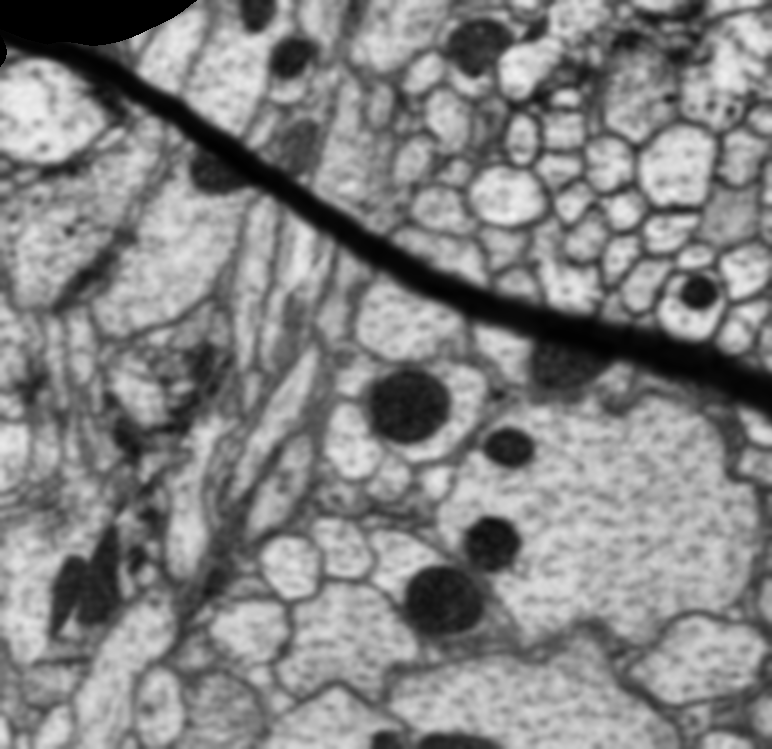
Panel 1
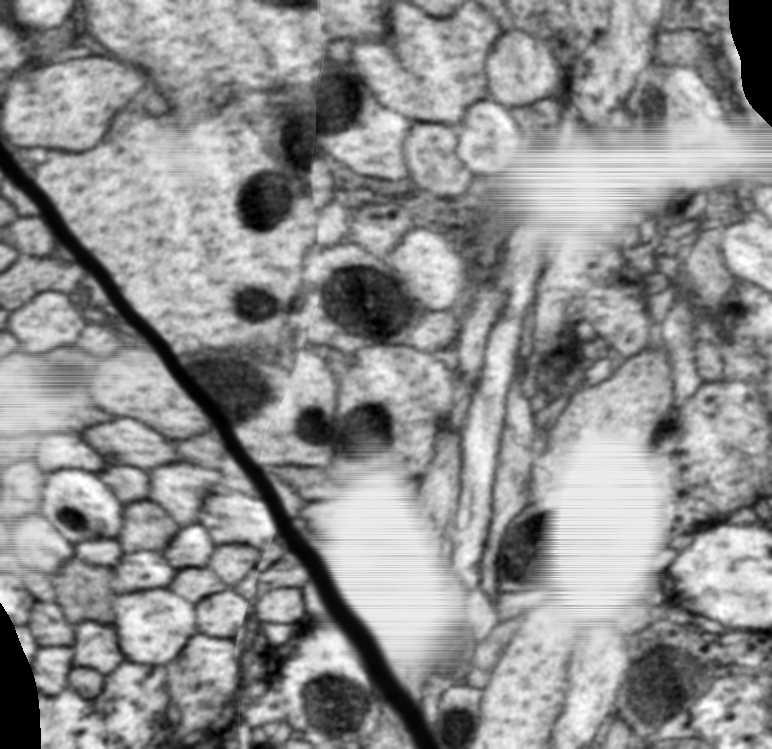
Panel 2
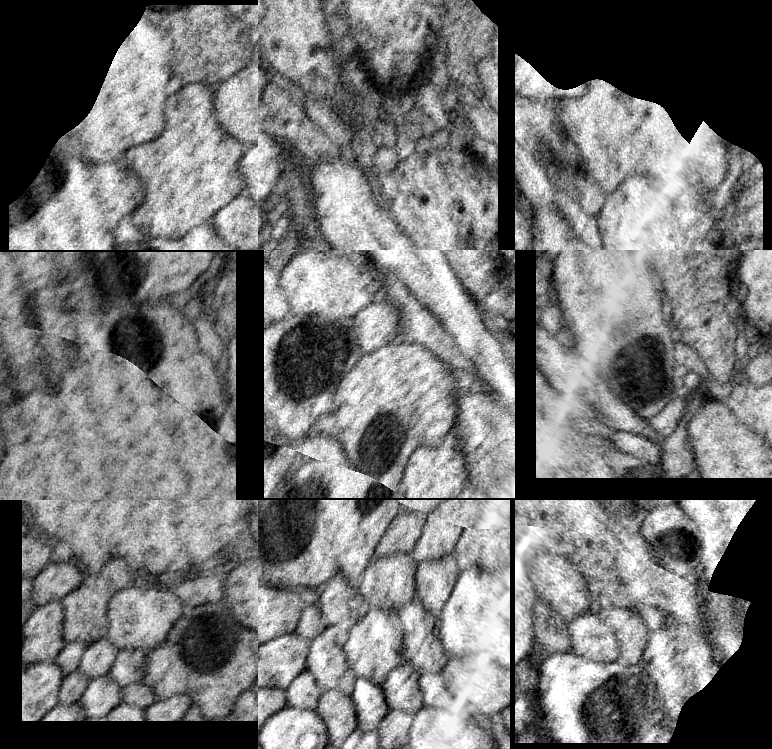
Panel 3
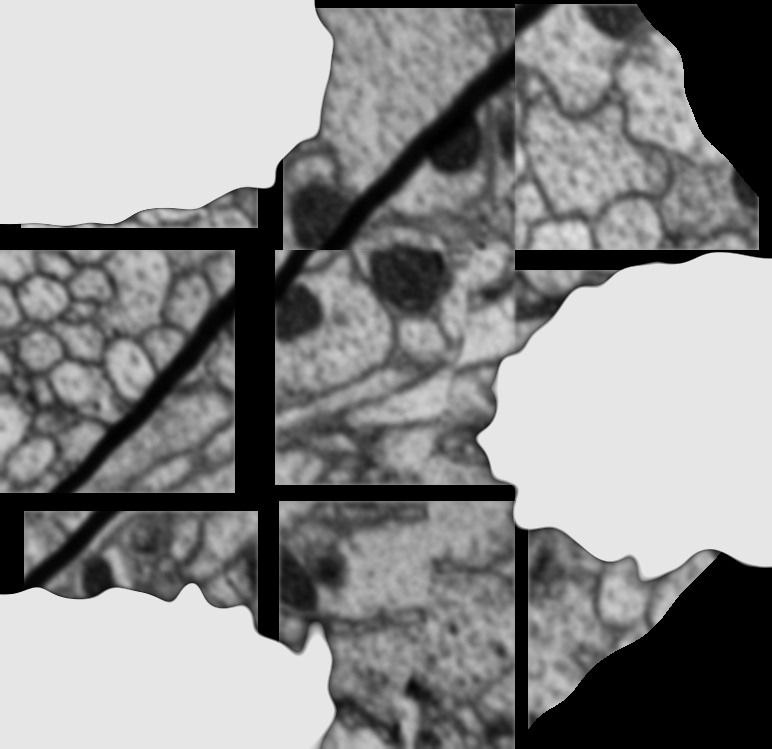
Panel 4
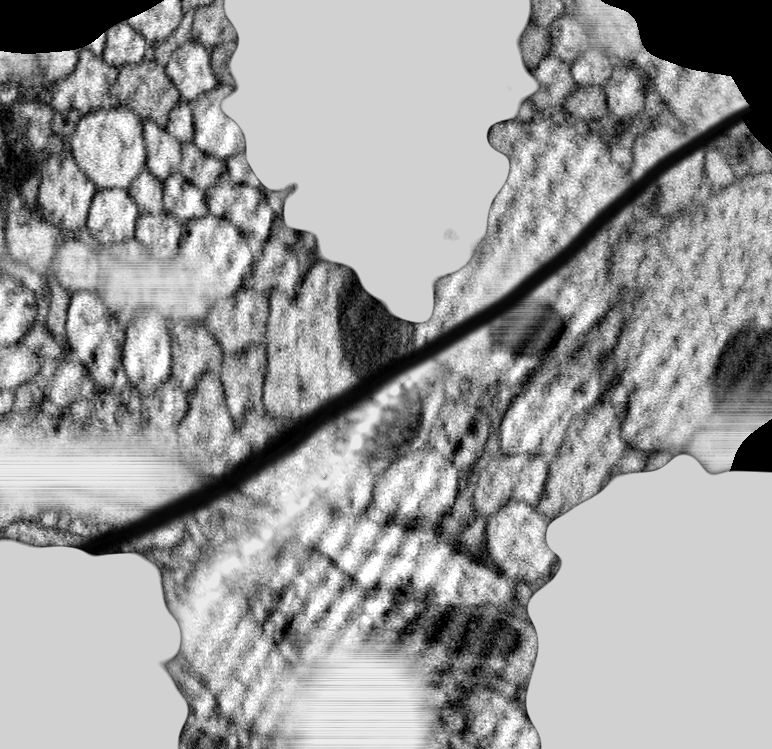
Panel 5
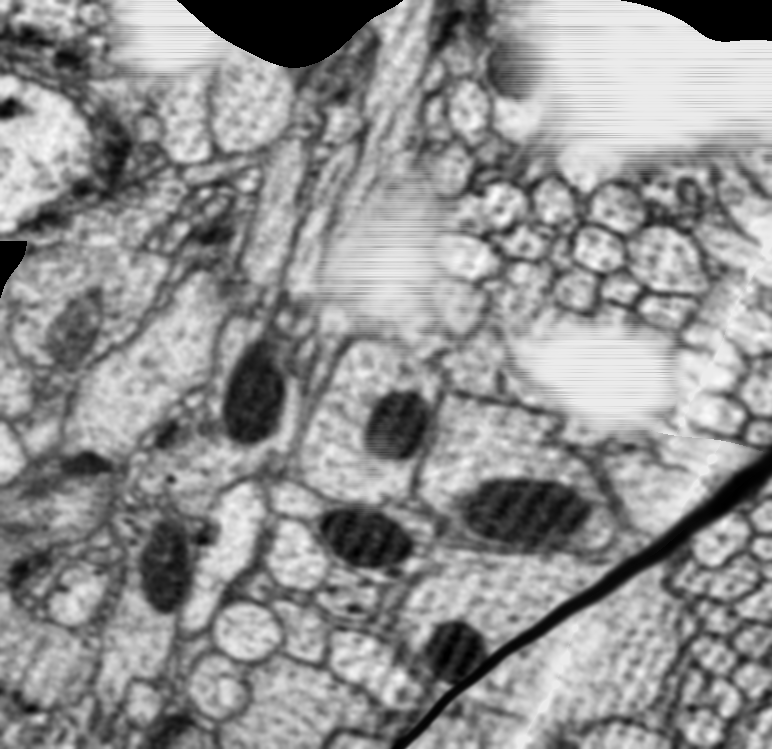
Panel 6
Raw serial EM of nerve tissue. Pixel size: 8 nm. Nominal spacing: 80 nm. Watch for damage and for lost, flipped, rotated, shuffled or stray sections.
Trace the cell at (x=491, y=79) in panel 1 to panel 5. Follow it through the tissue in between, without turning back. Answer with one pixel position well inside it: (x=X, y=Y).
(x=4, y=366)

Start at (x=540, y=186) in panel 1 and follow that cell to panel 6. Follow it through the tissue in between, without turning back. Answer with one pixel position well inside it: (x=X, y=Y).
(x=476, y=259)

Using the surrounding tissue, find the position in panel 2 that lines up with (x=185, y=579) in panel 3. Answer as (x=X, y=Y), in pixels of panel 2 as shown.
(x=106, y=326)

